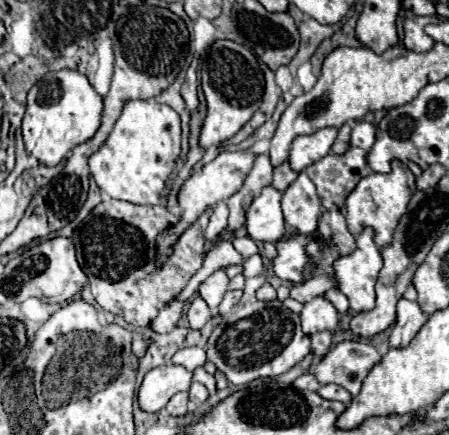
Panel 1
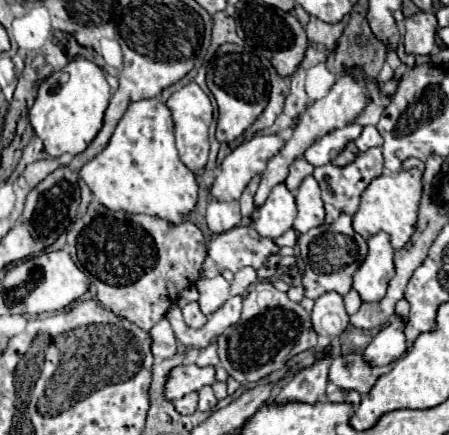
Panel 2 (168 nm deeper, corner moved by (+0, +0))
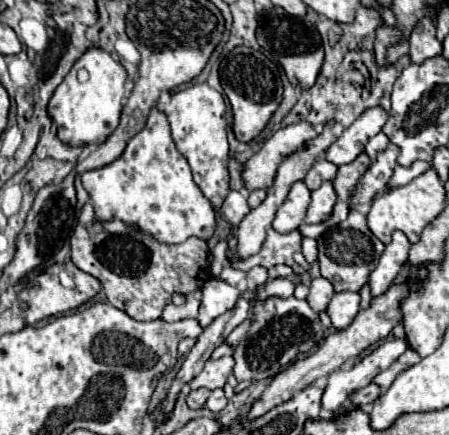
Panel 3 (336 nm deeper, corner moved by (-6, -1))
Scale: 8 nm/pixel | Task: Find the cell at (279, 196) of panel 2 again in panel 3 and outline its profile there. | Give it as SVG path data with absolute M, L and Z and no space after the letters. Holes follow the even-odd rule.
M294 182L286 200L276 212L272 228L280 234L296 230L302 224L308 206L310 206L310 190L306 188L304 182Z

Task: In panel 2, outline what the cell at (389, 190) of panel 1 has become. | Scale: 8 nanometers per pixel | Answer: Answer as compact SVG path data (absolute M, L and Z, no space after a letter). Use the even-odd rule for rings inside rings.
M410 169L410 171L398 171L394 175L382 175L374 179L362 193L360 207L352 217L354 221L352 225L356 233L360 233L364 239L376 235L378 231L386 231L392 237L392 247L402 249L410 241L416 229L420 197L422 197L422 171Z

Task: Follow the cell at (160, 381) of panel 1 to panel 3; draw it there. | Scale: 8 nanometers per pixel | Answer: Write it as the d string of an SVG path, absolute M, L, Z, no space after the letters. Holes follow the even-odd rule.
M222 356L220 360L214 360L214 362L208 360L204 370L190 382L190 388L192 390L198 390L198 388L208 388L208 390L224 388L226 378L232 372L232 366L234 366L232 356Z

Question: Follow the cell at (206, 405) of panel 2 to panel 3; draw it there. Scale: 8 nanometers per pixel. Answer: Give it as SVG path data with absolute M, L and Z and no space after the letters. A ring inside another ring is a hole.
M218 388L218 390L212 390L212 392L210 392L210 398L208 398L208 402L206 402L206 408L216 414L216 412L220 412L220 410L226 408L226 402L228 402L228 400L226 400L226 396L224 396L224 390Z

